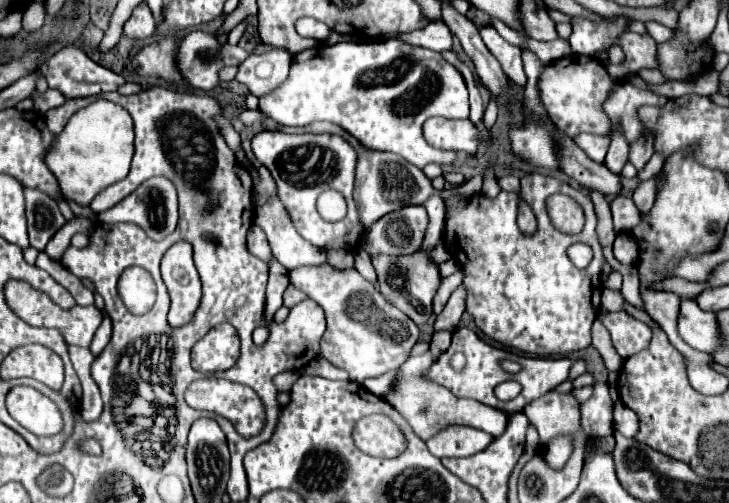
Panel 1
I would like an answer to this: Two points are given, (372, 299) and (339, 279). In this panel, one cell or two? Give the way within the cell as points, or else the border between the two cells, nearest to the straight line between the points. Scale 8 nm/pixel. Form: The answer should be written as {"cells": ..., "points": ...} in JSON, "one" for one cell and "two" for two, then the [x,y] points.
{"cells":"one","points":[[359,285]]}

